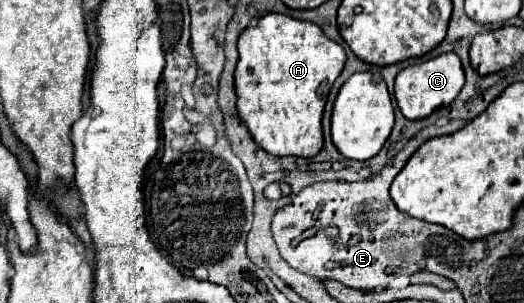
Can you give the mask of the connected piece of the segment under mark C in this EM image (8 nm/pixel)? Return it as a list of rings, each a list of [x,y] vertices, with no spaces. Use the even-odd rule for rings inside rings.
[[[447,52],[433,60],[401,70],[395,78],[395,98],[397,98],[399,110],[407,120],[421,120],[431,116],[437,108],[451,104],[461,92],[463,84],[465,84],[465,74],[461,68],[461,60],[459,56],[455,56],[455,52]]]

